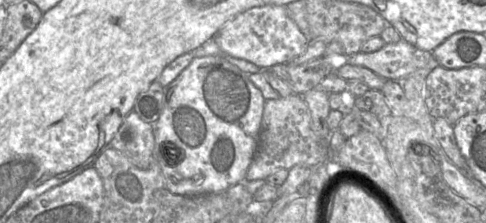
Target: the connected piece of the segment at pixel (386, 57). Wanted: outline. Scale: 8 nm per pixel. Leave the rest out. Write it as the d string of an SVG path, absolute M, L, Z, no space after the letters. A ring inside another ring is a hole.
M403 38L397 43L386 43L375 52L358 52L348 56L348 63L368 68L385 79L395 81L402 81L435 62L432 52L421 50Z

